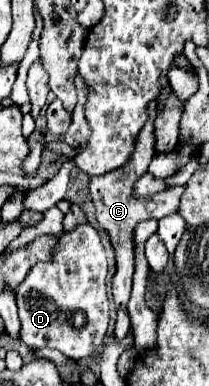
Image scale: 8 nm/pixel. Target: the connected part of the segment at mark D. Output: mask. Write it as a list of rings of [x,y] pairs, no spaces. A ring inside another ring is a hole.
[[[86,223],[60,233],[60,247],[56,247],[52,261],[32,267],[24,283],[16,287],[20,339],[30,349],[60,349],[70,359],[92,355],[104,341],[110,321],[106,273],[108,263],[104,247],[92,225]]]

